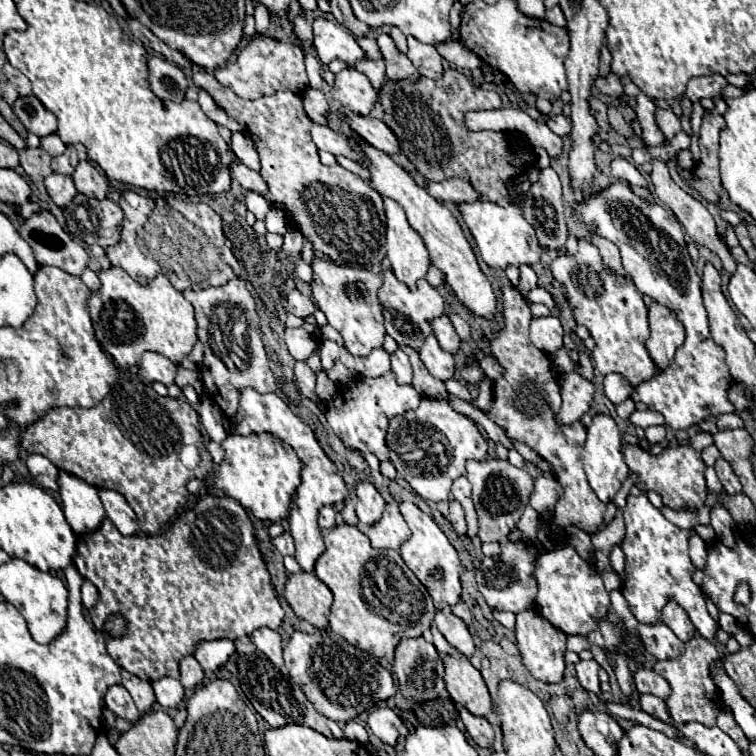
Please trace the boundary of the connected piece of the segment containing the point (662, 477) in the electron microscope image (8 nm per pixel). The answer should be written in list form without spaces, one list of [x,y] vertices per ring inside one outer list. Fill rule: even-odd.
[[[627,445],[625,449],[625,463],[631,473],[637,475],[637,487],[641,491],[657,491],[665,505],[679,511],[683,507],[699,507],[705,503],[705,463],[701,461],[699,453],[689,445],[667,447],[661,455],[649,455],[639,445]]]

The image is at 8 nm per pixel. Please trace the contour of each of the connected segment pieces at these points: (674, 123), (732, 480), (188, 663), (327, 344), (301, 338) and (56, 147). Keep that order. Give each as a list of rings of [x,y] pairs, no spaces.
[[[657,109],[657,125],[663,129],[665,137],[673,137],[681,131],[681,123],[679,117],[673,111],[665,111],[665,109]]]
[[[721,457],[721,459],[717,459],[717,463],[715,463],[715,471],[717,471],[717,477],[721,479],[721,483],[723,483],[727,495],[743,493],[743,485],[741,485],[739,477],[735,475],[735,471],[731,469],[731,463],[727,463],[727,461]]]
[[[191,655],[183,657],[183,661],[181,661],[181,677],[179,677],[181,685],[183,687],[195,687],[195,685],[201,683],[201,679],[203,679],[203,669],[197,663],[197,659],[191,657]]]
[[[321,341],[321,363],[323,363],[323,369],[331,369],[333,367],[333,361],[339,357],[339,347],[335,341]]]
[[[302,327],[286,328],[284,341],[291,356],[297,361],[306,361],[310,354],[319,347],[319,339]]]
[[[53,133],[53,135],[47,135],[47,137],[41,137],[41,147],[51,155],[51,157],[57,157],[65,151],[65,143]]]

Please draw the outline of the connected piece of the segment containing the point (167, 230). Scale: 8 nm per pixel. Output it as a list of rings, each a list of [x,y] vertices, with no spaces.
[[[129,189],[121,193],[119,205],[125,213],[121,241],[115,247],[107,247],[107,257],[135,281],[147,285],[155,275],[161,274],[177,291],[201,291],[211,285],[225,285],[239,273],[239,263],[225,245],[221,217],[209,205],[187,203],[173,195],[145,197]]]

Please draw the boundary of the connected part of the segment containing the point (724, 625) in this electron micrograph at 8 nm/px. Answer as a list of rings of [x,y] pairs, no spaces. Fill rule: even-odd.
[[[719,613],[719,623],[721,626],[720,628],[723,629],[730,636],[734,636],[739,629],[737,620],[727,613]]]

